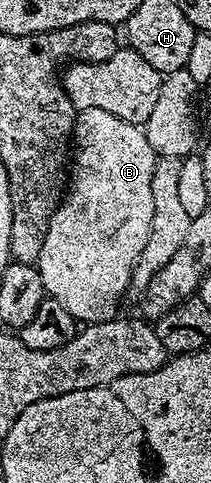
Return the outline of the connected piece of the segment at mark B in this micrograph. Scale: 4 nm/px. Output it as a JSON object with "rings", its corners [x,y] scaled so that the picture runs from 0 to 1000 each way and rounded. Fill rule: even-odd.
{"rings":[[[398,226],[370,230],[351,248],[351,277],[341,282],[341,352],[322,362],[322,385],[294,408],[294,422],[265,433],[246,458],[227,466],[227,491],[209,491],[209,516],[190,516],[190,532],[175,540],[175,557],[190,573],[209,582],[209,598],[232,617],[284,623],[322,648],[370,663],[374,671],[422,673],[436,669],[488,669],[545,658],[564,650],[559,625],[578,619],[578,609],[616,594],[616,576],[635,569],[635,553],[659,551],[673,518],[701,499],[701,482],[720,474],[720,449],[730,447],[730,418],[720,416],[720,358],[739,335],[739,319],[692,290],[692,273],[649,255],[611,255],[493,226]]]}

